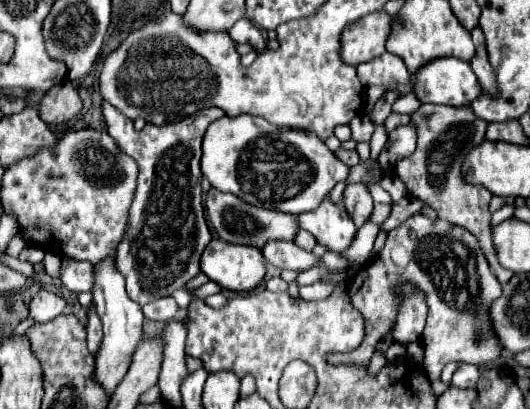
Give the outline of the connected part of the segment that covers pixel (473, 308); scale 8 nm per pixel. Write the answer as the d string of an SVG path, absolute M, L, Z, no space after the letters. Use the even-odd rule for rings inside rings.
M414 215L400 227L392 229L378 257L352 277L348 293L363 316L365 337L362 345L354 351L328 354L330 364L370 363L380 337L390 329L400 307L400 299L396 297L396 285L400 283L412 283L426 295L428 323L422 335L426 349L422 365L428 369L430 381L438 381L444 365L450 361L482 367L502 355L504 347L496 337L490 319L490 305L502 295L502 285L492 273L478 239L470 231L448 221L432 221L426 215ZM486 339L490 339L490 349L486 349Z

